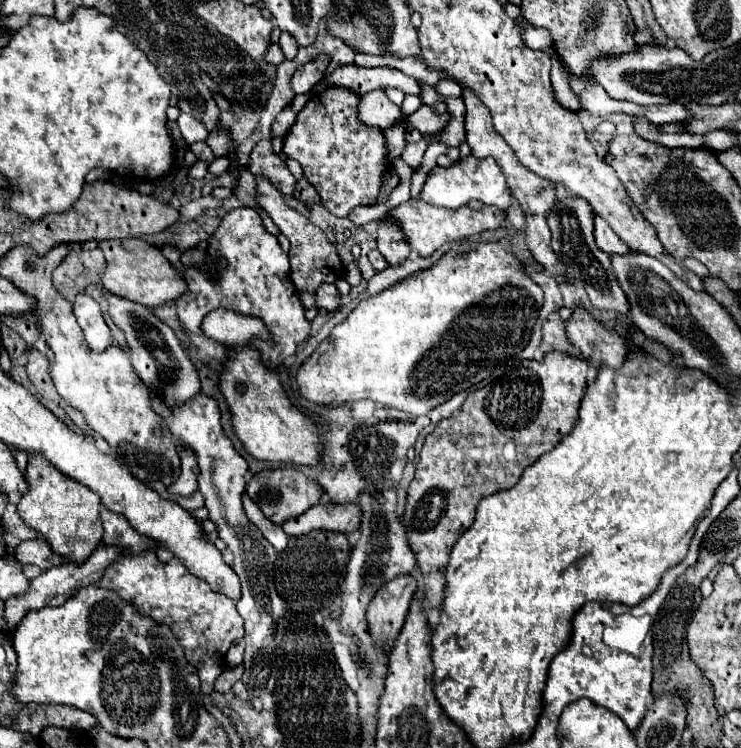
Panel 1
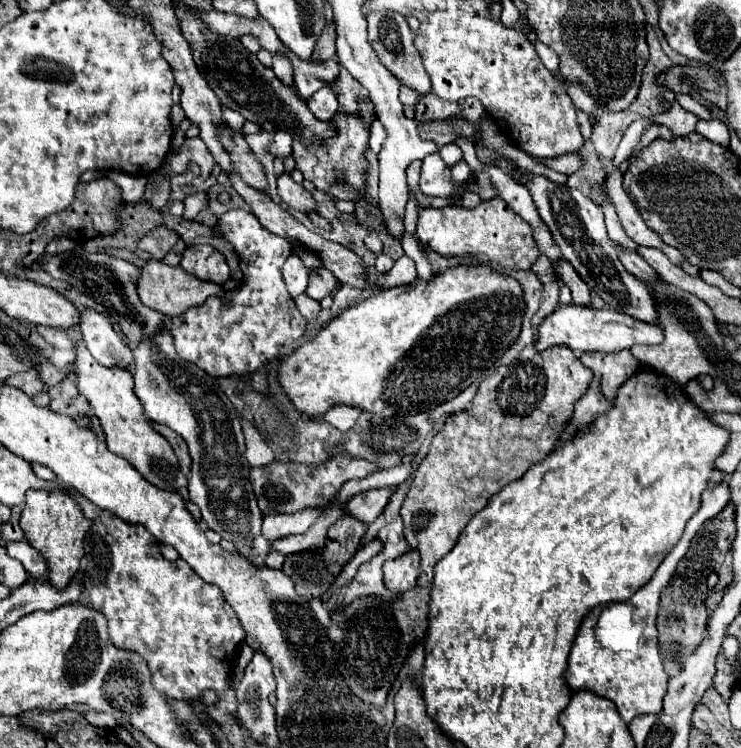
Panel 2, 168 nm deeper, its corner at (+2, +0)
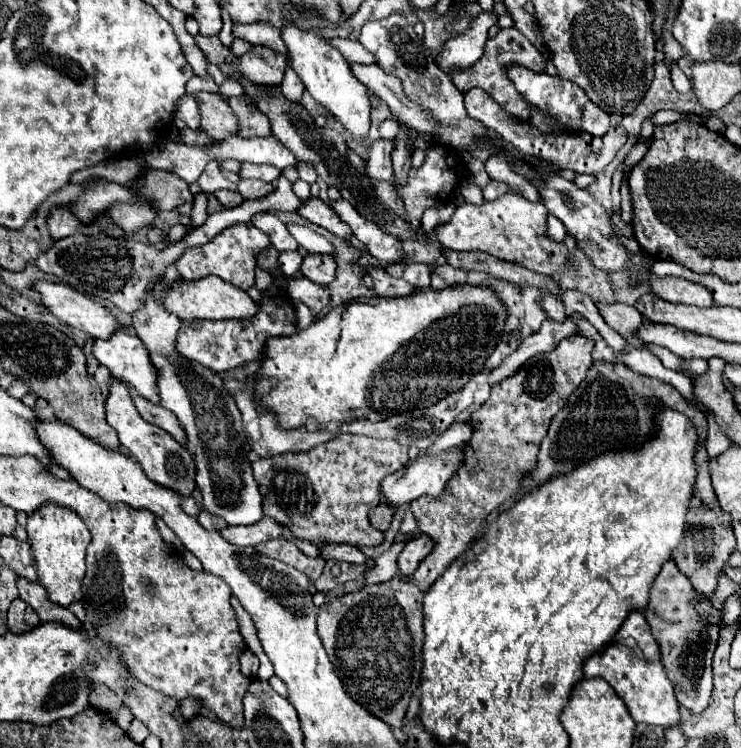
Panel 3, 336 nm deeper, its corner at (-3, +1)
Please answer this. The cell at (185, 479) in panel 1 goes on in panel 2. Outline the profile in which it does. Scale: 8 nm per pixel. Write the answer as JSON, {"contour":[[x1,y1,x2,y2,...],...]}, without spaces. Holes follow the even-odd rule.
{"contour":[[150,422,150,424,170,442,170,446,174,448,174,452,176,452,176,456,178,456,178,460,180,460,180,470,182,470,182,474,188,478,188,476,190,476,190,464,192,464,192,460,190,460,186,442,184,442,178,434,174,434,174,430,170,430,168,426,162,426,162,424,156,424,156,422]]}

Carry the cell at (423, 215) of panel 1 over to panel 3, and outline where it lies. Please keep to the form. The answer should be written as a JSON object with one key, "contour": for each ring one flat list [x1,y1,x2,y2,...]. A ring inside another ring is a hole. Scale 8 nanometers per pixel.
{"contour":[[505,193,503,197,485,201,483,205,459,205,449,223,437,227,437,237,449,249,487,251,503,261,517,263,543,275,553,275,563,271,569,263,569,249,565,243,549,239,547,217,549,211,543,203,531,203,517,193]]}

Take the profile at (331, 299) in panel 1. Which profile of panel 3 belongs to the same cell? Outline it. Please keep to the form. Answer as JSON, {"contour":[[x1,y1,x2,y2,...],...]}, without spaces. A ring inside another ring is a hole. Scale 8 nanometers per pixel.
{"contour":[[309,253,301,263,301,273,319,285,329,285,335,279,335,259,325,253]]}

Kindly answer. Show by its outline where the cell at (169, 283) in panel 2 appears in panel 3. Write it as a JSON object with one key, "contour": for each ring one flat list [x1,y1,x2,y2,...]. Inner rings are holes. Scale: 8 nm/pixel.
{"contour":[[203,277,199,281,177,281,167,293,163,293,163,283,155,287,157,299,165,305,167,311,175,313,181,321,195,319,249,319,259,311,259,303,253,301,243,289,219,281,219,277]]}

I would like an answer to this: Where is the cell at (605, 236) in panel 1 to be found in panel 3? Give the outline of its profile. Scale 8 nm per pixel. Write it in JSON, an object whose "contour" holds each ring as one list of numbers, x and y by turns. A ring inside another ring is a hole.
{"contour":[[655,275,649,277,649,283,653,287,653,293,665,301,697,305,697,307,713,305,713,297,711,297,711,293,707,293,707,289,703,289,703,285,697,285,697,283,691,283,685,279,677,279,677,277,673,277,671,281,663,281]]}

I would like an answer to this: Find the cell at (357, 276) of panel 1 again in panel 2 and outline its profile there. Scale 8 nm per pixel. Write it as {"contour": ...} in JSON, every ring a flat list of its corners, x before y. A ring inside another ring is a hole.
{"contour":[[402,256,400,260,394,262,394,266,392,266,392,270,388,274,380,274,374,268,366,268,364,280,370,286,378,286,380,290,388,290,388,288,394,288,398,284,408,284,408,282,416,280,416,266,414,266,414,262,410,258]]}

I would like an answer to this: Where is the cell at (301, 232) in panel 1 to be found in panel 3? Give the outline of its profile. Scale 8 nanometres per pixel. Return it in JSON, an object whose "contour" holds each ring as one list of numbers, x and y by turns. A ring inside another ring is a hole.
{"contour":[[197,93,195,95,199,103,199,115,201,115,201,129,207,131,215,141,219,137,231,137,237,135,237,119,229,107,227,101,223,101,217,93]]}

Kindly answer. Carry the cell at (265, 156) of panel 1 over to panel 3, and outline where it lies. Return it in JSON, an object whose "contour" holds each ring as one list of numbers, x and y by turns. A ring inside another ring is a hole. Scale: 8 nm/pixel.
{"contour":[[305,199,303,209,299,209,299,215,303,219,307,219,309,223,325,227,327,231,331,231,333,235,337,235,343,241,349,241,349,237,353,235,351,227,345,221,341,221,339,215,321,199]]}

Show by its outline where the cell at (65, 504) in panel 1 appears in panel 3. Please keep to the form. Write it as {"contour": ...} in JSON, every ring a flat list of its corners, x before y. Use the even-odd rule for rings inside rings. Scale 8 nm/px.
{"contour":[[49,503,29,517,27,535,37,565,39,583,47,589,47,599,61,607,69,607,71,603,79,601,81,581,85,577,85,549,91,541,91,533,85,529,81,517,77,517,77,513,67,507]]}

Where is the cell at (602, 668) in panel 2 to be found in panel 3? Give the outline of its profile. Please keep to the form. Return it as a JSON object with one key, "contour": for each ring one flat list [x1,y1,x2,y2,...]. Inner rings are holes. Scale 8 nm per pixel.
{"contour":[[643,611,631,613,623,625,623,633,627,637,633,637,637,641,637,647,631,649,623,641,611,641,605,645,605,649,599,649,593,657,589,657,583,665,585,677,603,677,609,685,613,685,615,693,623,699,627,705,631,717,635,723,647,723,647,725,661,725,661,727,673,727,679,725,679,701,675,699,673,685,659,663,659,649,651,637,651,629,643,617]]}

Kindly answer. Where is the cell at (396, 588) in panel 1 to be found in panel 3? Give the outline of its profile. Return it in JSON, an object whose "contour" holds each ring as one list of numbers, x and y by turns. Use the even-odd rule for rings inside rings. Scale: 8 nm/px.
{"contour":[[425,533,411,539,399,555,399,573,411,575,419,567,419,563,431,553,431,549,433,549,433,541]]}

